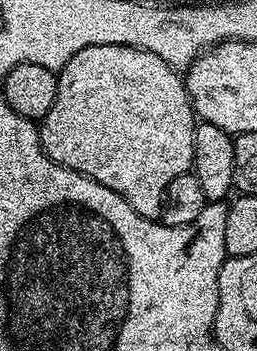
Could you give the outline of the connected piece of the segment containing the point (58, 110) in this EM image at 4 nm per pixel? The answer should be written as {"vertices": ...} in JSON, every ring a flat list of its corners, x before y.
{"vertices":[[92,45,73,56,57,73,55,103,51,107,51,111,47,111,47,115,41,118,39,122,41,146,45,148,45,154,52,161,67,167,71,171,79,171,83,175,95,179,95,183,103,183,103,187,111,187,111,191,115,191,127,203,131,203,131,207,139,215,154,219,162,216,165,192,171,183,171,179,190,172,193,168,194,128,195,114,193,104,189,101,189,93,185,89,182,74,178,70,171,68,167,63,163,63,163,59,159,59,159,55,155,55,146,49,136,49,130,45]]}

